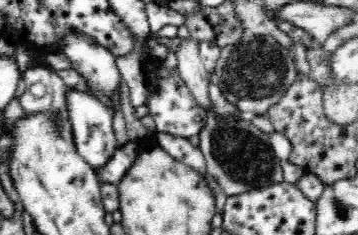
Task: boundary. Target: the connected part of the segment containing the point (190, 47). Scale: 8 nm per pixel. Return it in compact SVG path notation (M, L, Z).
M190 37L187 39L181 39L180 45L174 50L177 57L177 71L183 82L188 86L197 104L201 107L206 108L211 105L210 91L207 89L211 82L208 76L208 72L204 67L204 61L199 54L199 41L195 37Z

